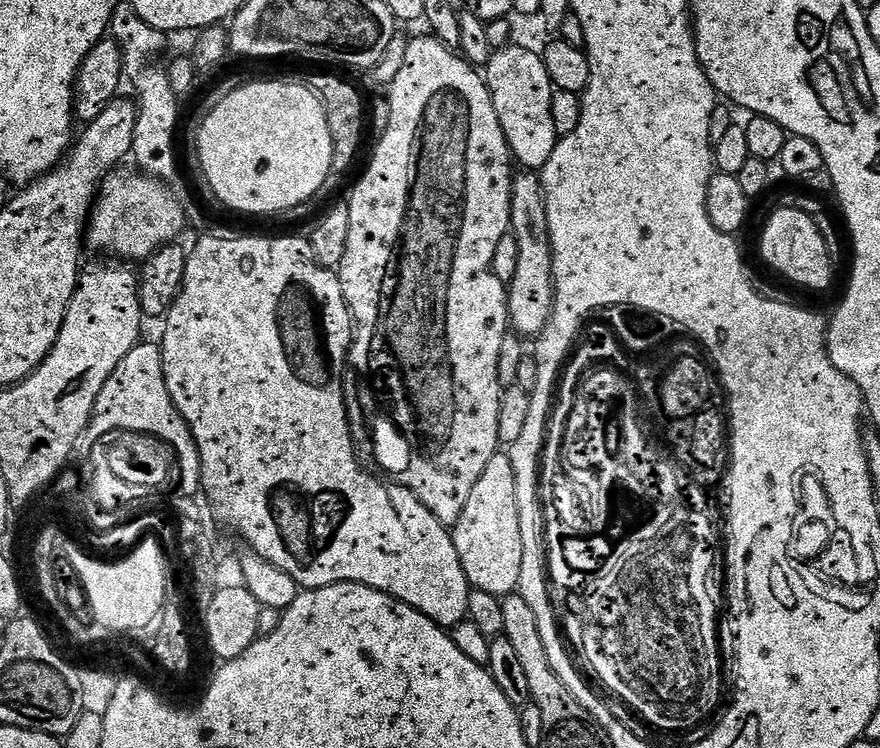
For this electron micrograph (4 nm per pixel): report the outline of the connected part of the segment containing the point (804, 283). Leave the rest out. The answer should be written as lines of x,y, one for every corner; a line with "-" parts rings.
780,208
765,222
760,232
760,256
778,275
800,288
824,292
832,284
833,249
829,248
826,238
822,238
822,230
814,226
814,218
797,208

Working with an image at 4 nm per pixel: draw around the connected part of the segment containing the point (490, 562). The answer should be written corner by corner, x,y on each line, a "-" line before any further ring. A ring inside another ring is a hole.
497,454
490,458
486,470
482,470
482,478
478,478
474,490
470,490
470,498
462,509
462,516
451,529
454,550
458,550
458,558
462,562
462,570
466,570
466,578
473,588
486,590
486,594
506,597
518,589
518,578
522,578
522,530
518,527
518,497
514,494
514,466
508,454

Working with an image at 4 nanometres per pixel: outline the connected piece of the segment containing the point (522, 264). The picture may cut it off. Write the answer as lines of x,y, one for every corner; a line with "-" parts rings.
524,170
512,181
512,226
510,235
518,242
518,270
507,285
508,319
511,327
521,337
539,337
548,324
550,305
554,299
552,291
552,243
548,240
546,202
535,171

